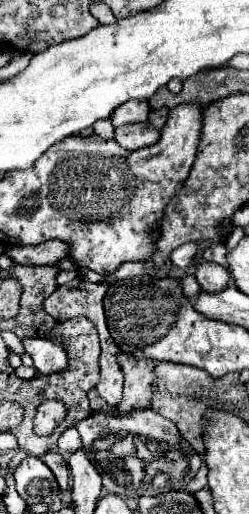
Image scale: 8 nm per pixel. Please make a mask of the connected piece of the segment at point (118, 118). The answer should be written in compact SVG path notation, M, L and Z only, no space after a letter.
M147 99L145 101L129 101L121 107L117 107L117 111L113 111L111 123L113 123L113 127L127 125L127 123L141 123L141 121L149 119L149 113L151 113L151 107L149 107Z

